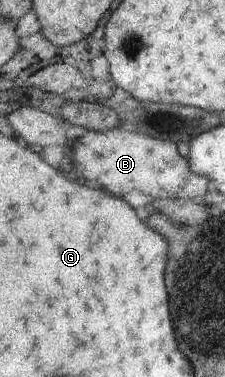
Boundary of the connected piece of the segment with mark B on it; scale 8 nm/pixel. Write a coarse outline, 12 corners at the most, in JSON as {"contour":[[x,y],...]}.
{"contour":[[80,130],[74,164],[108,192],[199,200],[174,143]]}

